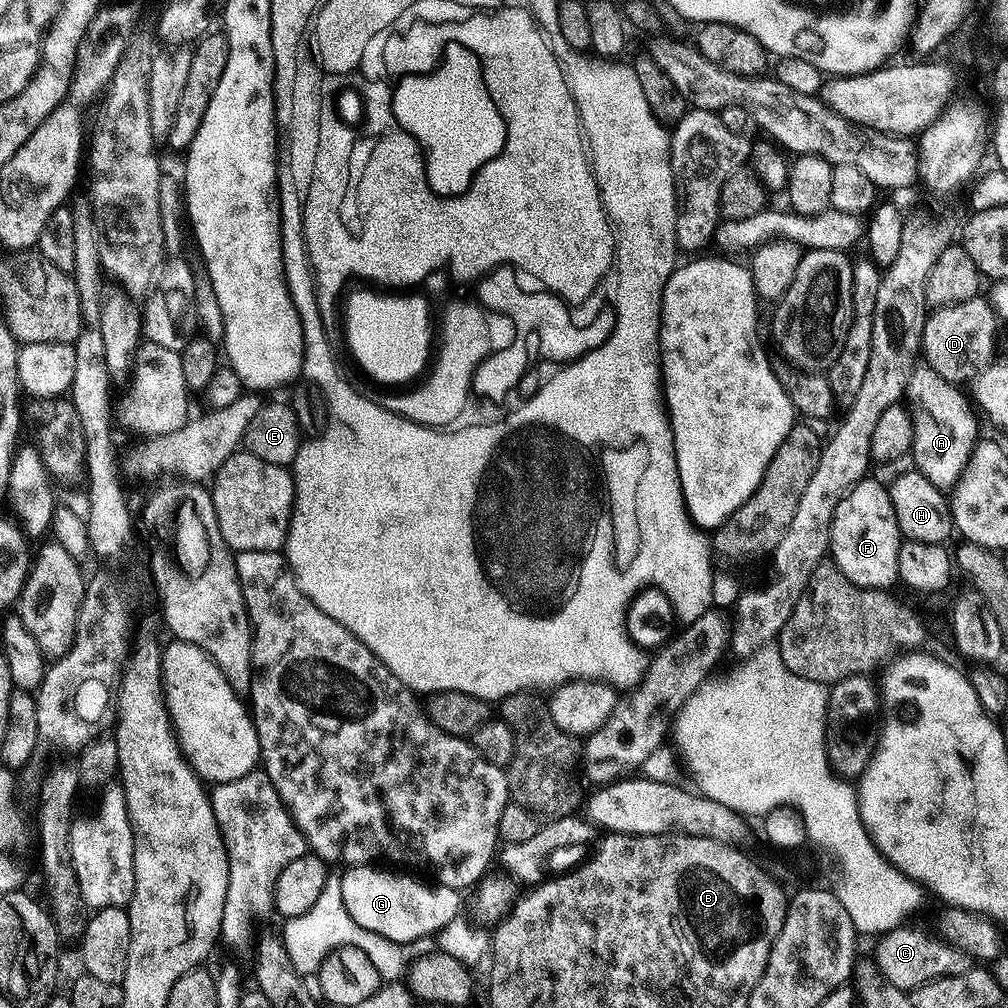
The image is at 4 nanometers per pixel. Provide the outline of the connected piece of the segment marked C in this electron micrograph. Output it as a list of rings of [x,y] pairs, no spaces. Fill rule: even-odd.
[[[901,926],[885,932],[875,941],[879,975],[895,988],[911,990],[931,980],[937,980],[940,976],[957,976],[973,967],[973,957],[948,940],[939,935],[931,936],[924,928],[908,927]]]

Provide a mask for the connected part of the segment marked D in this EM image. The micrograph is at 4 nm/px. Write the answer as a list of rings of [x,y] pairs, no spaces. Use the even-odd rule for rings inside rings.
[[[983,295],[970,298],[966,302],[932,308],[924,321],[924,333],[920,343],[923,363],[935,370],[942,378],[946,378],[949,384],[960,386],[963,385],[963,380],[965,382],[975,380],[976,375],[983,368],[993,363],[992,351],[996,348],[996,324],[998,325],[996,311],[992,309],[991,303]]]

